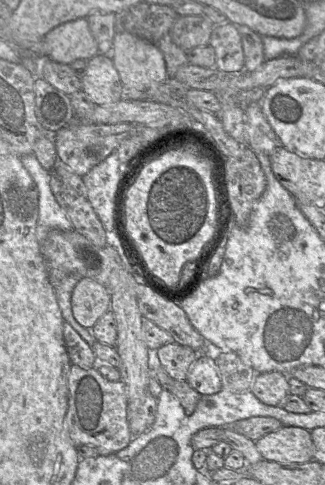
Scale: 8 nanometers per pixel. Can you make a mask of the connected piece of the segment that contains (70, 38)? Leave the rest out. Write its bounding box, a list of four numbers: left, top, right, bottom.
[44,17,99,64]

